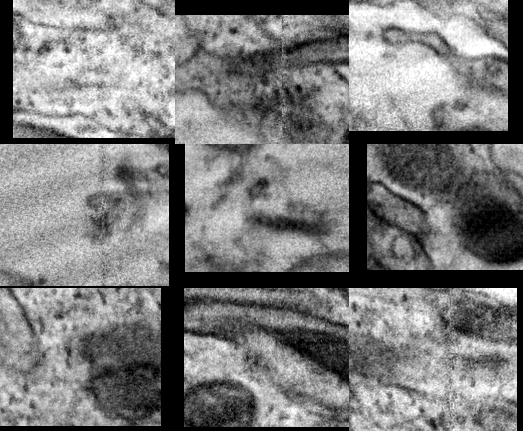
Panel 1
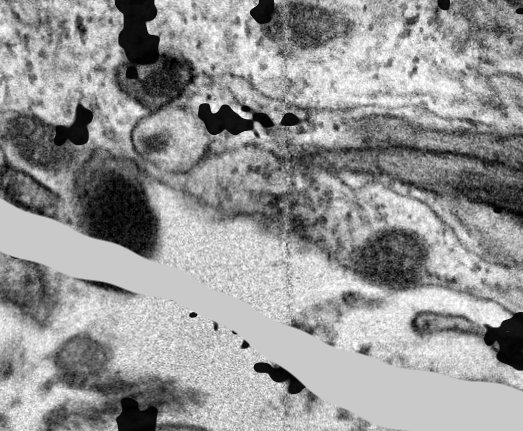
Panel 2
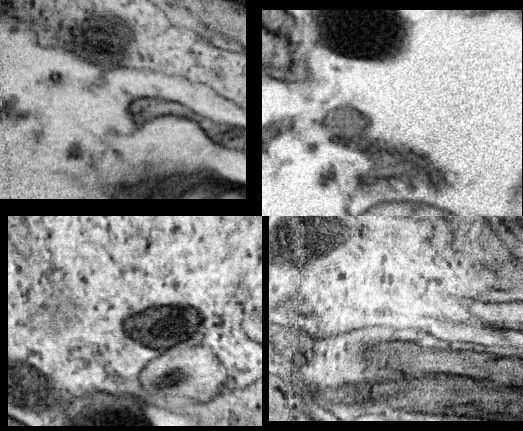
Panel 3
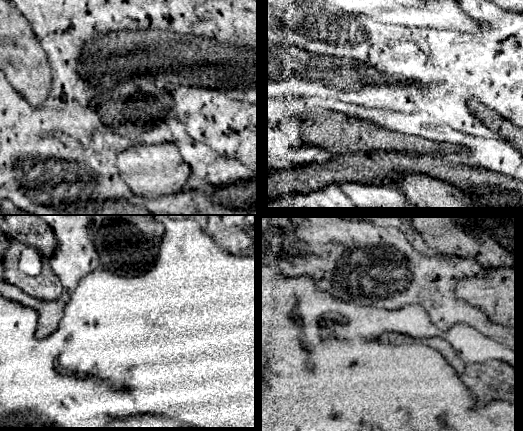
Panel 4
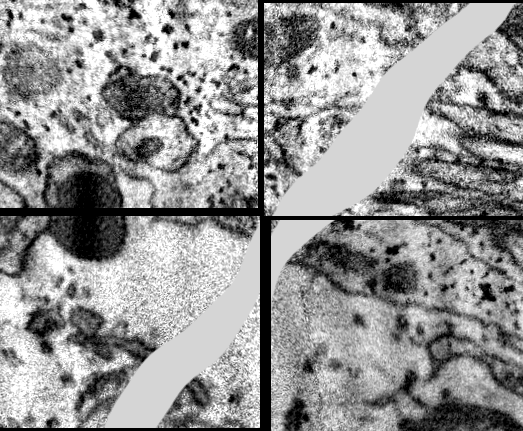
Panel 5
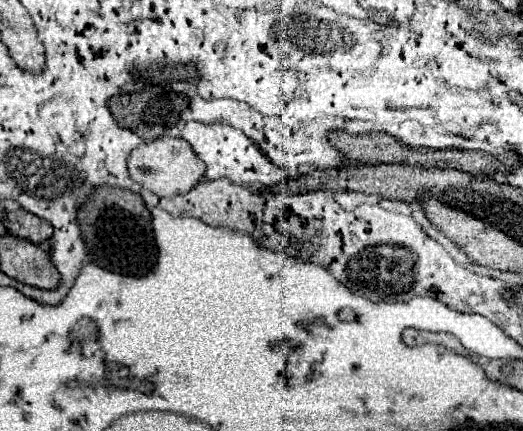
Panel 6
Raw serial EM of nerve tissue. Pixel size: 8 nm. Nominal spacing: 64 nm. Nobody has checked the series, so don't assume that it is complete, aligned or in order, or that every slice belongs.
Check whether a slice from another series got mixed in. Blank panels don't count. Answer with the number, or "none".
none

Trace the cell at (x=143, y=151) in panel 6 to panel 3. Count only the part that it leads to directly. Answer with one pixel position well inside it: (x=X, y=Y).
(x=190, y=369)

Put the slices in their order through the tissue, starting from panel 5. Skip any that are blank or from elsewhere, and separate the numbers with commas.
5, 3, 2, 6, 1, 4

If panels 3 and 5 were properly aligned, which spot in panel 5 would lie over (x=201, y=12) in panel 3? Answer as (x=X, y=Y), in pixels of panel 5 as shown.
(x=495, y=246)

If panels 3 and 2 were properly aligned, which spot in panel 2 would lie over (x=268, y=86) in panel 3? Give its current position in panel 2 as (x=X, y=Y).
(x=0, y=306)

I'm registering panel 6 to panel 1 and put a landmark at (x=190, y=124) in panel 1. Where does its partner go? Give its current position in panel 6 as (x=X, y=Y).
(x=190, y=253)

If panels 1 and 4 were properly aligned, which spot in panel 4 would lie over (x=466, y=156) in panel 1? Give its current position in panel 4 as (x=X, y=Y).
(x=94, y=171)

